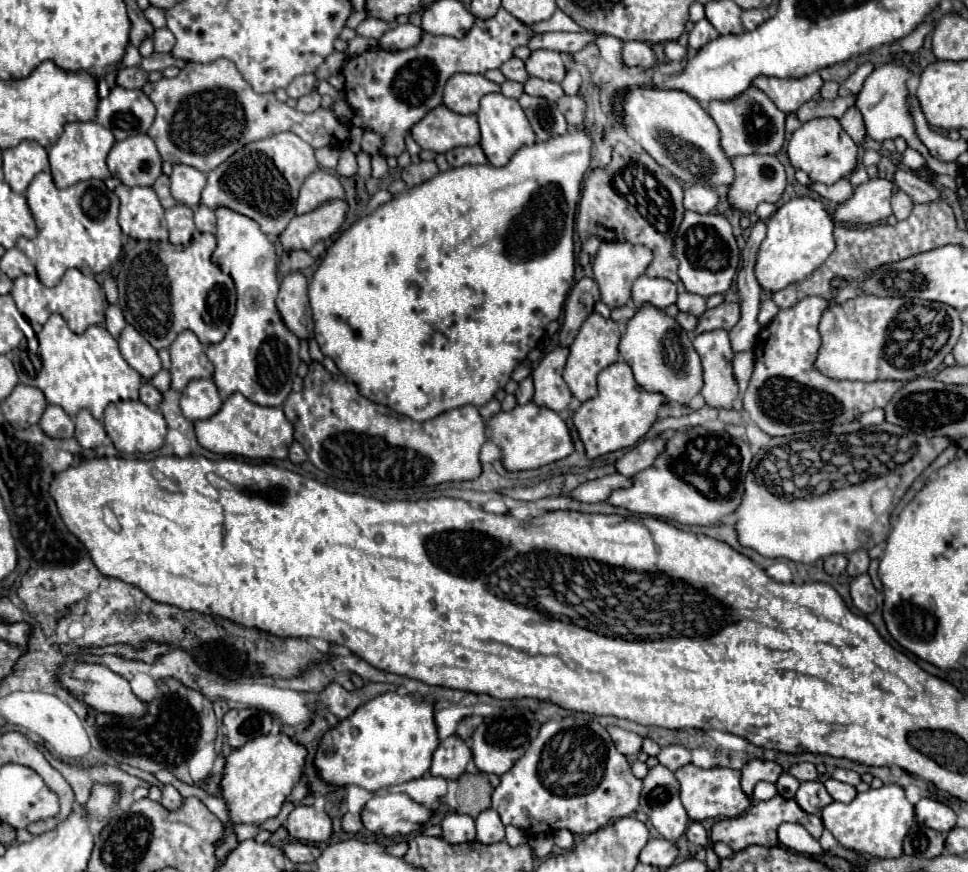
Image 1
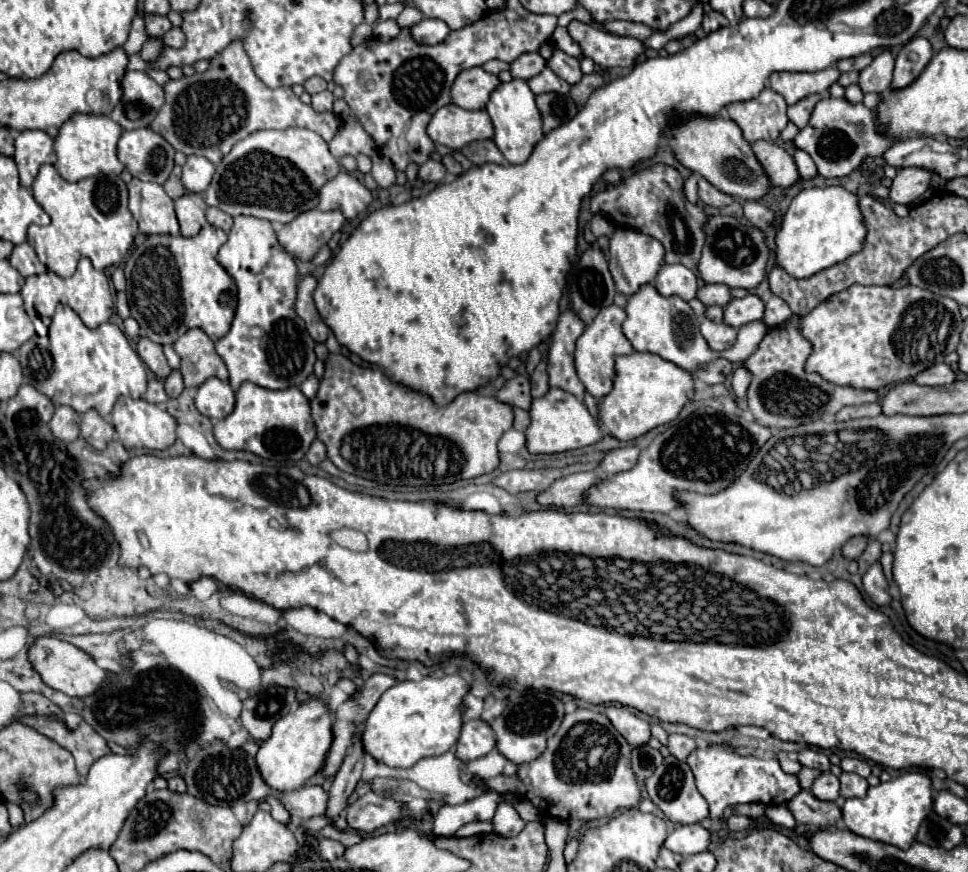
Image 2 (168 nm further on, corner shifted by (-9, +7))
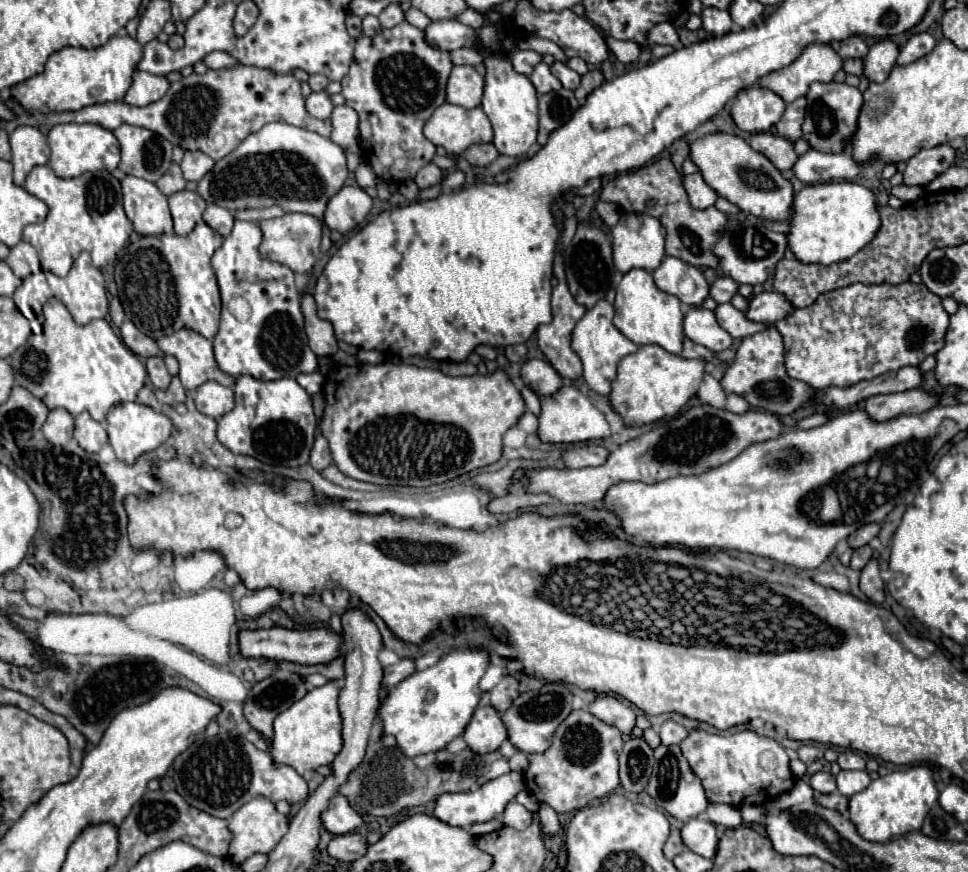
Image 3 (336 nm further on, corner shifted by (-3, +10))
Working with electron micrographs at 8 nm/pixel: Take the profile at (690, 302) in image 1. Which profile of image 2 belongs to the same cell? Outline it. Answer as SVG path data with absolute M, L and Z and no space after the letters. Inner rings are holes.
M705 284L701 286L701 290L697 292L697 298L705 304L705 306L727 306L731 302L731 294L729 294L729 286L725 284Z

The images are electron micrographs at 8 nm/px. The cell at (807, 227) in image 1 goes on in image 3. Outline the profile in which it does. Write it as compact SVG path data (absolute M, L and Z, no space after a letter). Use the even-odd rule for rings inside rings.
M835 181L805 185L799 193L795 193L787 223L787 245L801 263L831 265L849 259L873 239L879 229L879 213L875 197L867 187L849 181Z

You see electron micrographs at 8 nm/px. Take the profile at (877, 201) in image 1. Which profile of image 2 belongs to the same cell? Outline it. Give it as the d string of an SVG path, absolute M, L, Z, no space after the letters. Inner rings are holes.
M901 168L891 186L891 200L895 204L917 202L931 184L933 172L927 168Z

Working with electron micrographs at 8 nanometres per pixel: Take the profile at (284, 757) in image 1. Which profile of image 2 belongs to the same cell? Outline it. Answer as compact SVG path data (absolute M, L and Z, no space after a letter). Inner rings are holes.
M309 698L299 704L297 710L289 712L275 722L273 734L265 740L255 756L261 776L275 790L297 790L313 774L317 774L327 758L333 742L333 712L319 698Z

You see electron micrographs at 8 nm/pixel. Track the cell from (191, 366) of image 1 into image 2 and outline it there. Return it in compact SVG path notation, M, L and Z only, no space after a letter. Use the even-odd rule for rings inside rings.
M187 330L173 348L181 356L181 374L187 388L197 388L213 376L219 380L229 378L221 356L215 352L213 340L203 330Z

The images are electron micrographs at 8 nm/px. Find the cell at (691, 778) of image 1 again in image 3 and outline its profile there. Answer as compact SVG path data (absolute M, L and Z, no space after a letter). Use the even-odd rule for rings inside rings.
M695 729L687 735L687 739L683 739L681 751L693 773L701 779L709 803L727 803L733 807L765 805L795 785L785 749L777 741L759 737L753 731L709 735Z

